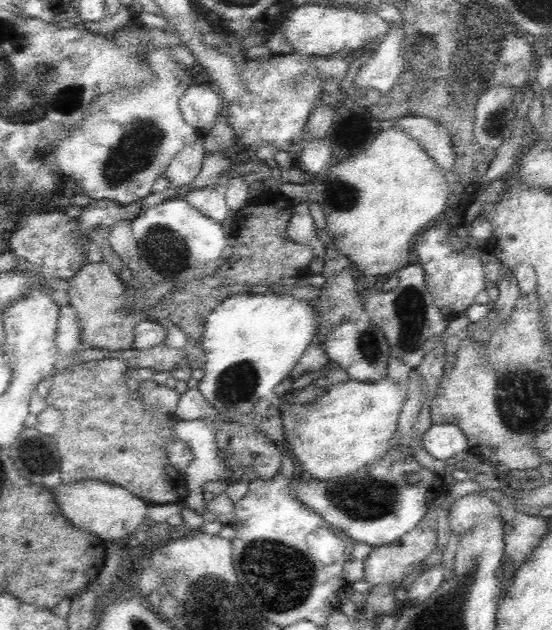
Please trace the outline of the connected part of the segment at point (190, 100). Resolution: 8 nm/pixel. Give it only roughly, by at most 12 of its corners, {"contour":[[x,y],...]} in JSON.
{"contour":[[206,80],[184,90],[178,107],[202,131],[226,106]]}

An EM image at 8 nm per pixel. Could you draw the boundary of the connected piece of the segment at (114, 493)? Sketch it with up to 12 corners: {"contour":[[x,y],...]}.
{"contour":[[88,478],[50,491],[73,526],[122,544],[150,503]]}

